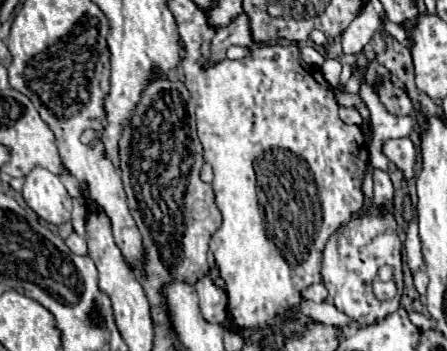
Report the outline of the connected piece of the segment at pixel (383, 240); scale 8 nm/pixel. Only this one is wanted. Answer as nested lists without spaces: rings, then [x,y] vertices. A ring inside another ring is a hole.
[[[370,207],[364,219],[358,215],[352,215],[352,221],[346,227],[340,227],[328,239],[324,247],[324,257],[322,257],[322,279],[330,297],[334,299],[336,309],[346,313],[350,319],[354,319],[362,327],[374,325],[384,317],[392,315],[400,307],[400,297],[404,287],[400,249],[402,249],[402,243],[396,233],[396,221],[392,213],[388,213],[386,217],[380,217],[376,207]],[[382,265],[394,267],[394,281],[398,285],[398,293],[390,301],[378,301],[372,293],[372,281]]]

